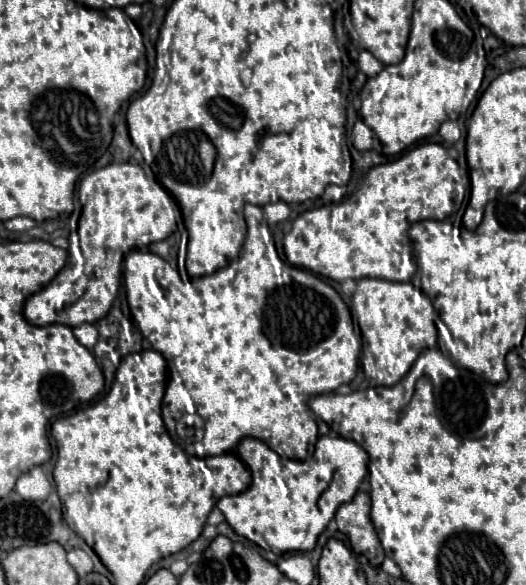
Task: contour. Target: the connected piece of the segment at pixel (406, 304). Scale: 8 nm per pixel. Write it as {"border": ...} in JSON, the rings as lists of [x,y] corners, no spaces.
{"border":[[[361,278],[350,311],[355,331],[361,334],[361,365],[371,387],[397,384],[409,372],[421,350],[437,346],[437,312],[425,292],[411,282]]]}

